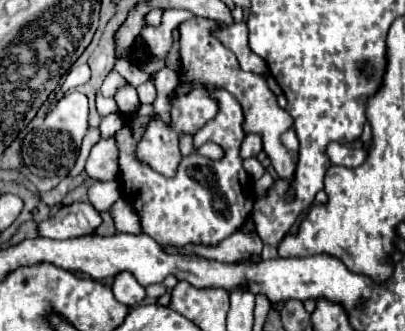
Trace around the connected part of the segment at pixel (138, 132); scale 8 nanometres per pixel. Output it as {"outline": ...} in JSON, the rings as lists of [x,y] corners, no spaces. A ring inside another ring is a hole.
{"outline":[[[209,89],[207,91],[217,103],[217,115],[207,121],[199,133],[193,135],[193,153],[185,155],[179,163],[175,177],[163,177],[153,171],[149,165],[137,159],[137,143],[141,141],[145,129],[153,115],[137,115],[129,117],[127,125],[115,133],[115,141],[119,147],[119,187],[121,195],[133,205],[141,231],[153,237],[161,247],[177,247],[185,245],[217,245],[229,235],[233,235],[251,215],[255,195],[249,181],[249,175],[243,169],[243,159],[239,155],[241,141],[245,137],[243,131],[243,109],[239,101],[225,89]],[[213,141],[223,147],[225,157],[221,161],[211,161],[197,153],[197,147]]]}

